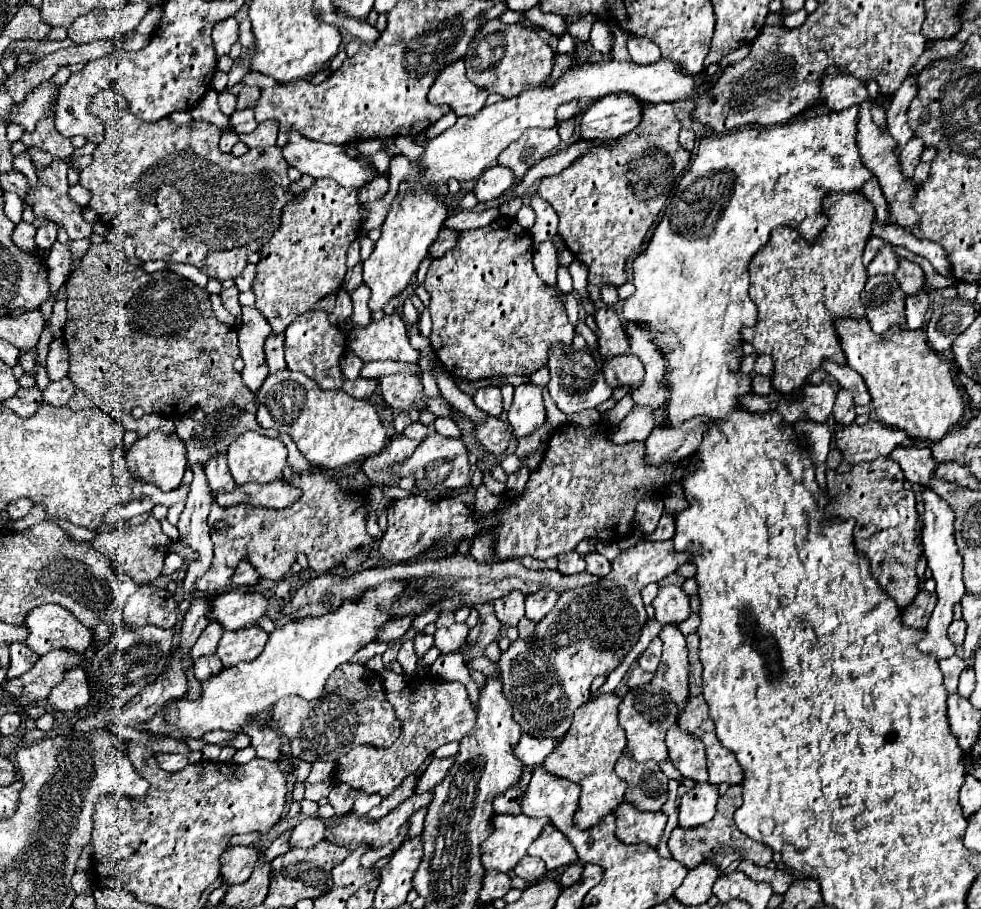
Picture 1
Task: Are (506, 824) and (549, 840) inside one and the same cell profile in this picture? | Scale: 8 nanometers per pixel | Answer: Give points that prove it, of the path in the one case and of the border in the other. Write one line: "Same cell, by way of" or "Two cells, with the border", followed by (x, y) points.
Two cells, with the border (527, 855), (530, 845), (532, 845), (532, 843), (543, 833), (544, 827), (550, 824)

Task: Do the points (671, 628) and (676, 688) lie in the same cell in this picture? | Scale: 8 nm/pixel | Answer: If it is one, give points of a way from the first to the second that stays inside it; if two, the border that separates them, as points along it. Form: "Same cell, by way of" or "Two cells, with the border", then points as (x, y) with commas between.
Same cell, by way of (676, 658)

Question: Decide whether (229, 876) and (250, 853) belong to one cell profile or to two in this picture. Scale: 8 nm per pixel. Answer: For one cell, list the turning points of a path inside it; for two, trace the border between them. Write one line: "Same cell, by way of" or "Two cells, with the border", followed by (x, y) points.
Same cell, by way of (240, 864)

